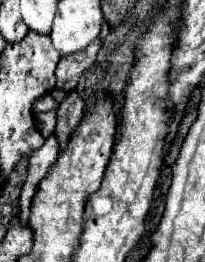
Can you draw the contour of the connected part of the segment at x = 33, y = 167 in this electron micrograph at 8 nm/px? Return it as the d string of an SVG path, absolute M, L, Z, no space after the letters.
M54 133L50 137L46 137L46 141L40 149L32 151L32 155L28 159L28 175L26 175L26 181L22 185L22 195L20 195L20 209L22 209L20 219L22 219L22 223L28 221L30 199L34 197L34 191L36 191L40 179L46 175L50 165L56 161L58 153L60 153L60 147L58 147L58 139Z

